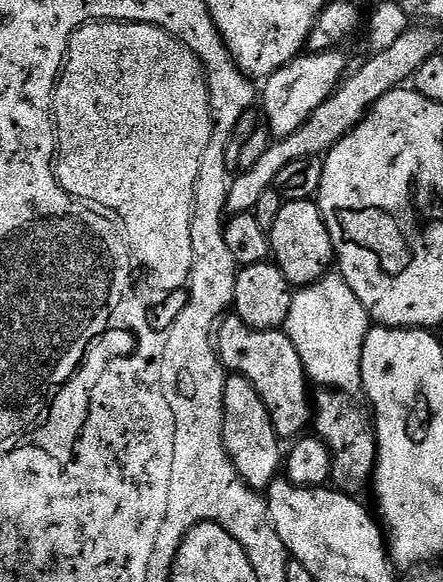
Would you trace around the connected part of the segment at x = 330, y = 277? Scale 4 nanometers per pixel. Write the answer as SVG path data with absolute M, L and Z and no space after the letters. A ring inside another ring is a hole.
M329 271L319 277L312 285L297 288L292 295L290 315L285 319L282 329L288 334L290 343L294 343L294 351L302 359L304 369L308 373L309 382L326 389L339 389L341 393L359 394L364 388L362 383L362 347L366 343L366 335L370 328L370 318L366 307L350 291L350 283L340 276L339 272Z

